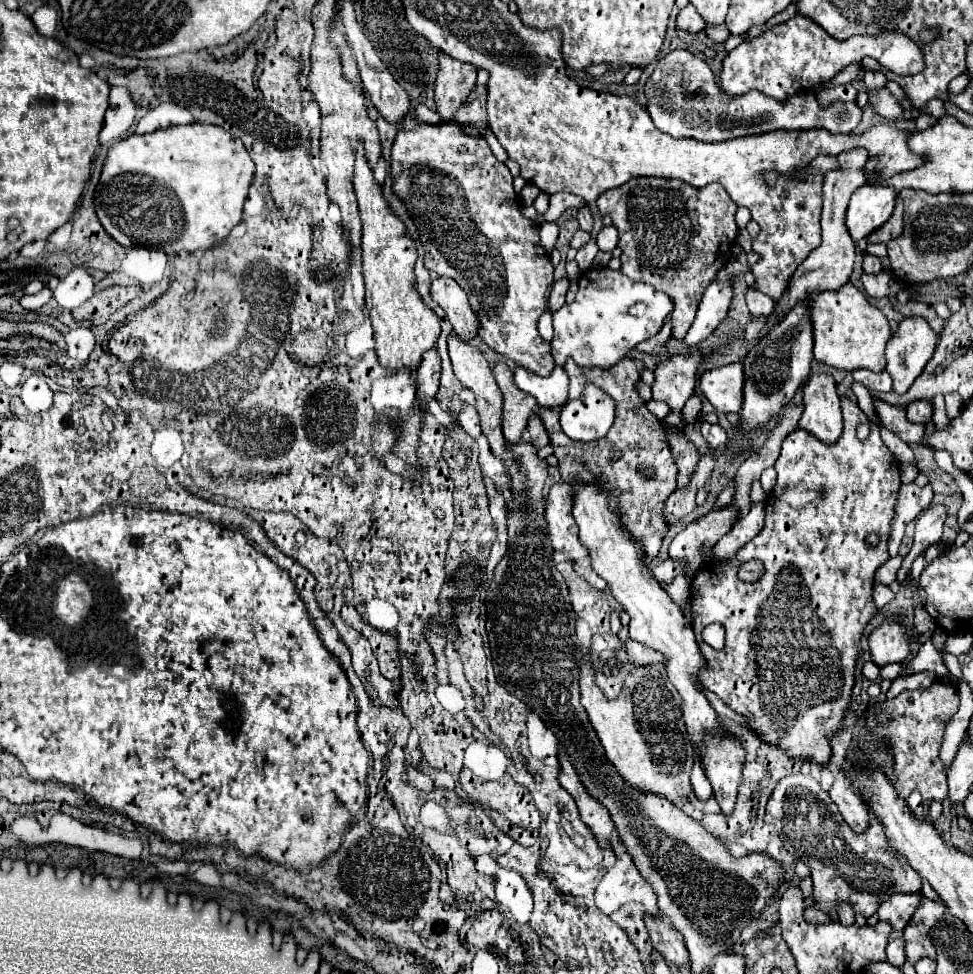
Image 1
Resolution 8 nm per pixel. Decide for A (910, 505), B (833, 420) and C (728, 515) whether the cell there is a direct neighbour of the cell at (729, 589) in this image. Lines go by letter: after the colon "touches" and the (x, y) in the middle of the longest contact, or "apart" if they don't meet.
A: touches (892, 520)
B: touches (820, 440)
C: touches (696, 571)

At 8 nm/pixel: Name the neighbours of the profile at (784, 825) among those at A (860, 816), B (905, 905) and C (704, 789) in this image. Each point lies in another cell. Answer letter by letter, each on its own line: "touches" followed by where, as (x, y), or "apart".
A: touches (843, 818)
B: touches (893, 895)
C: apart

